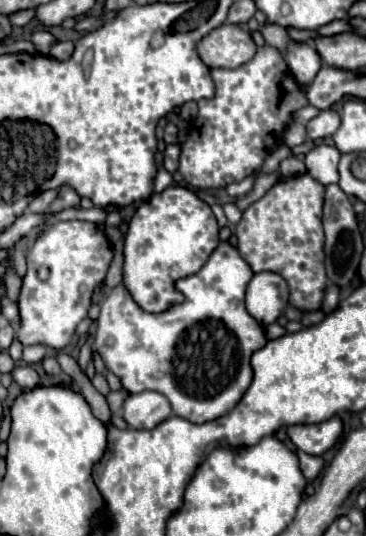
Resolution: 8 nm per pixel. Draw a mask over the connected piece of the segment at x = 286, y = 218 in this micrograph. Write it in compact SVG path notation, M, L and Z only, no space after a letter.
M297 174L281 178L263 198L249 204L237 224L239 252L251 264L253 272L275 272L289 284L289 304L301 312L313 312L321 308L327 274L325 274L325 234L321 226L325 186L311 174Z

